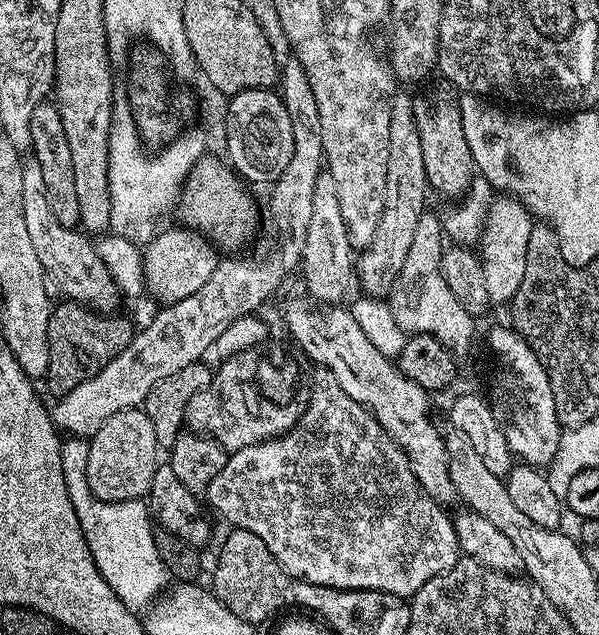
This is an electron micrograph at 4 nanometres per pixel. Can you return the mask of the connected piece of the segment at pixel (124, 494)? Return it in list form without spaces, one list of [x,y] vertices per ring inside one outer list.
[[[141,408],[130,409],[124,412],[118,412],[114,417],[96,431],[94,437],[89,438],[90,451],[88,453],[88,483],[90,490],[102,501],[133,501],[145,498],[150,491],[152,479],[155,477],[155,471],[160,464],[158,444],[153,430],[151,420],[148,419],[145,410]]]

